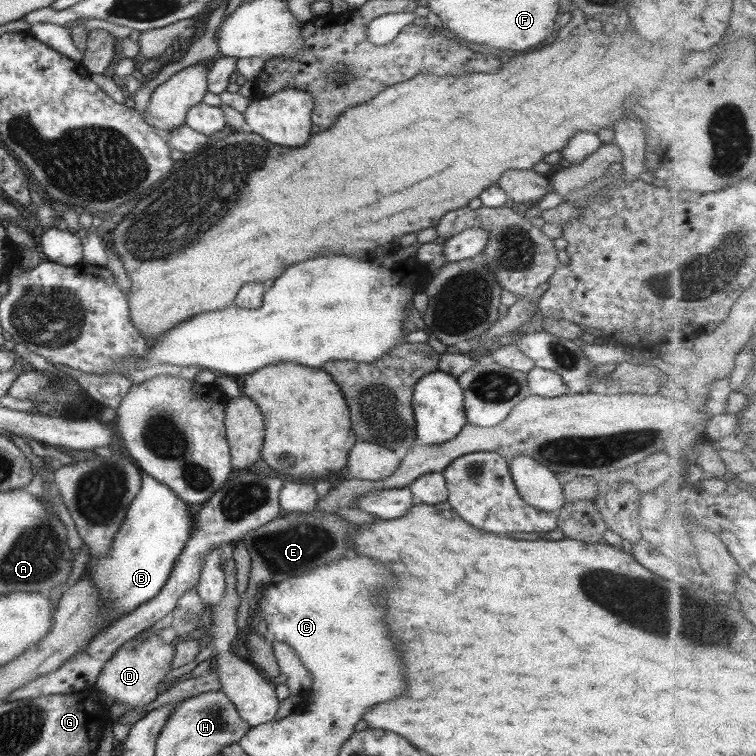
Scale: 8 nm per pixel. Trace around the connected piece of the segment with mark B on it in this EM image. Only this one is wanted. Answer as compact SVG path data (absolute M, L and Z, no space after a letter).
M141 471L141 489L132 501L127 512L127 518L120 530L114 535L110 552L102 558L92 558L87 563L86 573L90 575L94 586L100 590L100 602L104 604L102 614L112 614L112 620L119 620L122 616L130 614L140 604L152 600L166 584L180 553L190 540L192 532L192 516L190 506L162 482L158 482L147 472Z

